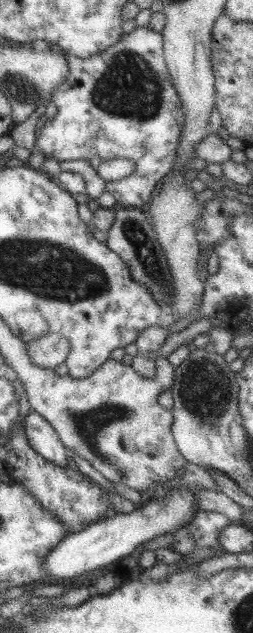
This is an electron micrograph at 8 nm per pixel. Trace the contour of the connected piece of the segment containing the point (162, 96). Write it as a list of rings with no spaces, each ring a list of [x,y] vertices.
[[[136,26],[134,31],[123,34],[120,41],[107,51],[88,59],[70,54],[65,54],[65,58],[68,73],[51,93],[52,103],[58,108],[58,113],[42,127],[37,145],[47,158],[56,159],[60,163],[78,159],[90,160],[93,157],[100,157],[101,160],[119,157],[130,159],[136,165],[134,174],[119,181],[108,181],[105,188],[115,197],[117,203],[140,208],[150,201],[158,182],[176,167],[178,144],[184,126],[182,102],[165,60],[163,35],[148,26]]]

